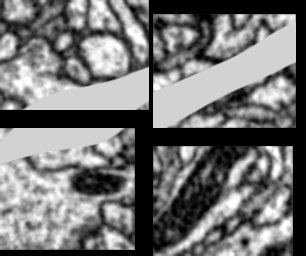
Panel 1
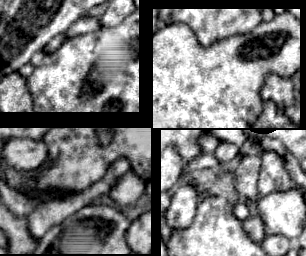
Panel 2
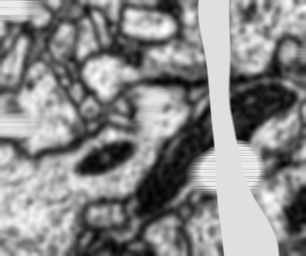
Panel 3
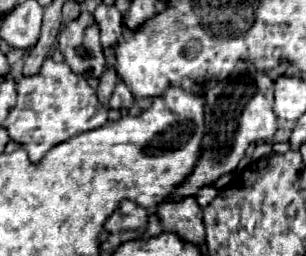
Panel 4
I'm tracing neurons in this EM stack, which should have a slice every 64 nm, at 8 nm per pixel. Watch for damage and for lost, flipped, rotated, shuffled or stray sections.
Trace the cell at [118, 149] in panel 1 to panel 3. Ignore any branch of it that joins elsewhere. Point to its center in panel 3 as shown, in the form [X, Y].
[90, 108]

